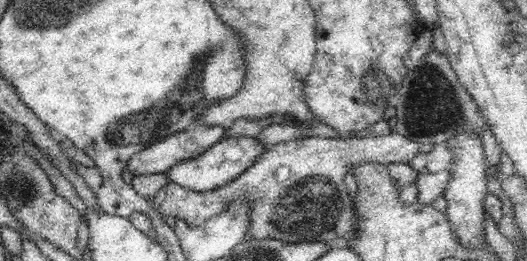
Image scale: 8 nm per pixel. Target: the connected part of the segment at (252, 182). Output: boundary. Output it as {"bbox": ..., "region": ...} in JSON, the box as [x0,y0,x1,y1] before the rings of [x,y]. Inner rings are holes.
{"bbox":[151,132,432,245],"region":[[[397,132],[378,137],[352,138],[351,140],[319,136],[303,137],[270,146],[254,165],[244,170],[239,177],[223,184],[220,190],[198,193],[168,182],[151,197],[151,204],[162,217],[175,218],[176,215],[180,215],[180,217],[186,218],[190,225],[201,225],[206,219],[219,213],[232,197],[246,195],[252,203],[250,206],[252,226],[250,226],[246,238],[262,239],[266,236],[274,236],[287,242],[326,239],[327,242],[341,245],[354,236],[351,226],[353,206],[350,204],[350,199],[352,196],[348,193],[348,187],[344,183],[344,177],[348,174],[348,164],[369,160],[369,162],[383,163],[384,165],[388,162],[391,165],[396,163],[409,165],[412,159],[419,154],[417,152],[427,153],[430,150],[432,150],[432,145],[416,142]]]}

